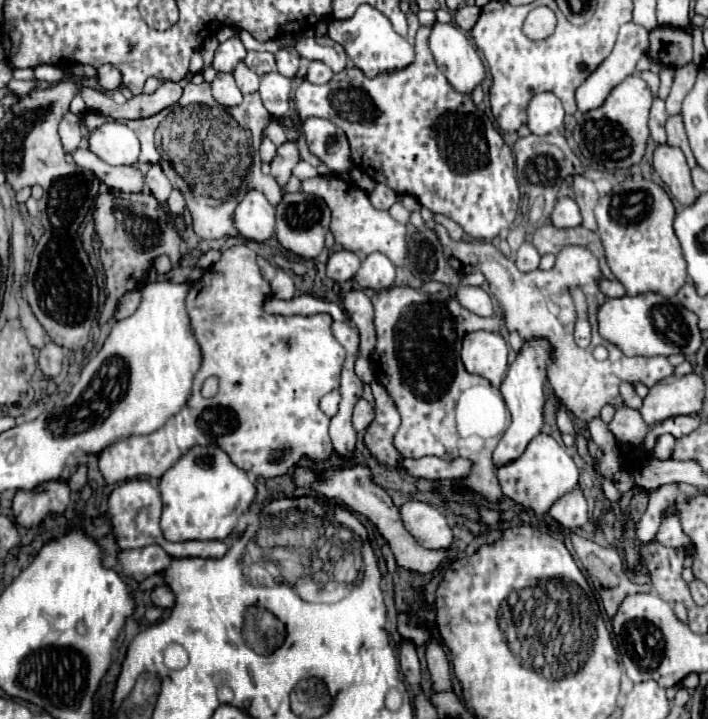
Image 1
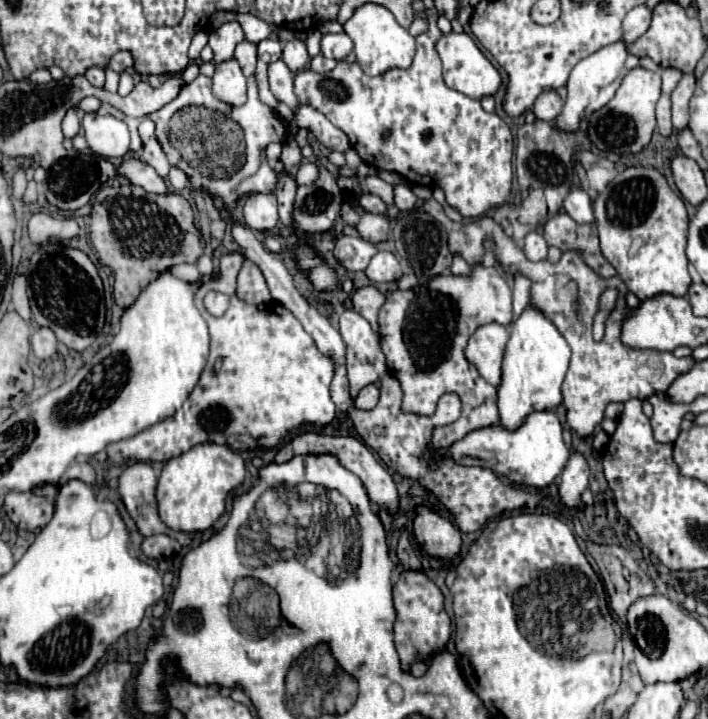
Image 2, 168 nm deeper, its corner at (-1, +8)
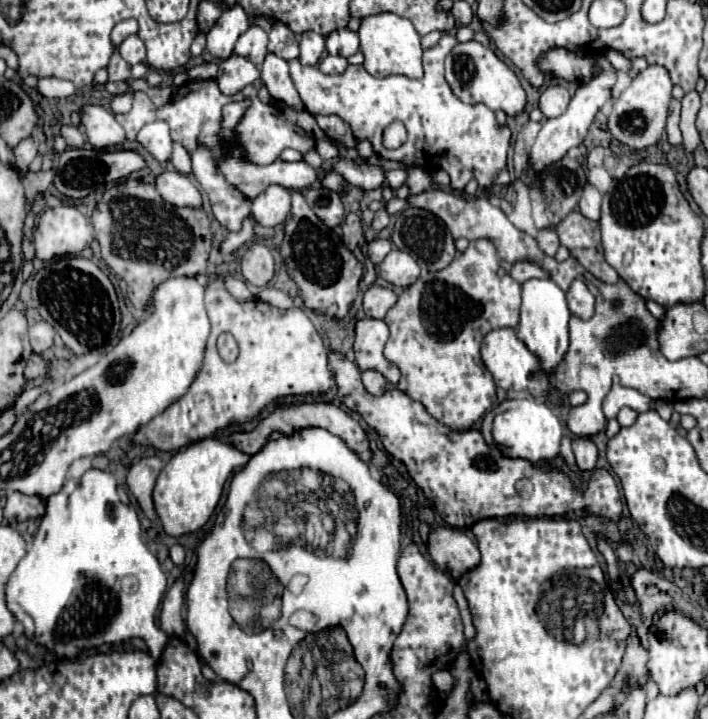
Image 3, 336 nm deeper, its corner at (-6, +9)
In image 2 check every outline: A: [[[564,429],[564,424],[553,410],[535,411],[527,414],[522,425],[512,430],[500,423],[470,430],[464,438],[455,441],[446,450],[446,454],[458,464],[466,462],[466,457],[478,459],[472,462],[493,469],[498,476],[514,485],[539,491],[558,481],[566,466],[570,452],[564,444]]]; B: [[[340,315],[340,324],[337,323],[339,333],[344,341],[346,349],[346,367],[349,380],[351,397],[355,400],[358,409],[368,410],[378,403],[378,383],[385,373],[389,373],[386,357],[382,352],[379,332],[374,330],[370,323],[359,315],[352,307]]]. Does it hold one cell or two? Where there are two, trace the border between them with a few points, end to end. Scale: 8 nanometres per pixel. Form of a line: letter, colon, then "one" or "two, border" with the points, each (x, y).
A: one
B: two, border (377, 384), (366, 384), (354, 398)

